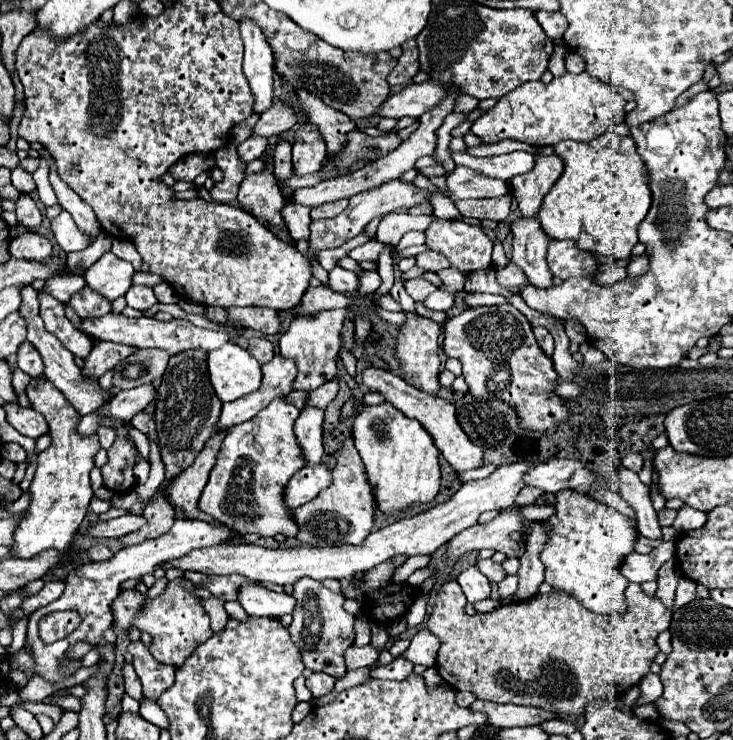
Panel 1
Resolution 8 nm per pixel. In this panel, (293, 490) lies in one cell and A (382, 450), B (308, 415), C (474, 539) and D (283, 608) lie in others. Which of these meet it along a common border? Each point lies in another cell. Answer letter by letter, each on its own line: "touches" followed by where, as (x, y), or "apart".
A: apart
B: touches (313, 465)
C: apart
D: apart

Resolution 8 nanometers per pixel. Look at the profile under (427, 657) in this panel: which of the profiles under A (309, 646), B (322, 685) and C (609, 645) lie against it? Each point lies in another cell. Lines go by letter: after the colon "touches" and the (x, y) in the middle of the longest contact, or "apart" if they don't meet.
A: apart
B: apart
C: touches (439, 644)

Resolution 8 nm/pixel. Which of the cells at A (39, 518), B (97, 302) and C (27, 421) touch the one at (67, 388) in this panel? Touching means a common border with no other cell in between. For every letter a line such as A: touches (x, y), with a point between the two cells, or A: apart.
A: touches (62, 393)
B: apart
C: apart

